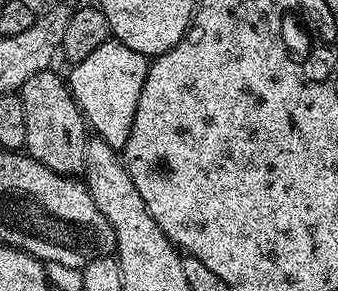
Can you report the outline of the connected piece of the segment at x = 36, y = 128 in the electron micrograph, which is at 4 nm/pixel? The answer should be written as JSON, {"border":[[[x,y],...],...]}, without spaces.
{"border":[[[54,70],[34,73],[18,90],[22,109],[26,109],[26,151],[51,171],[76,177],[84,170],[90,128],[74,101],[65,76]]]}

